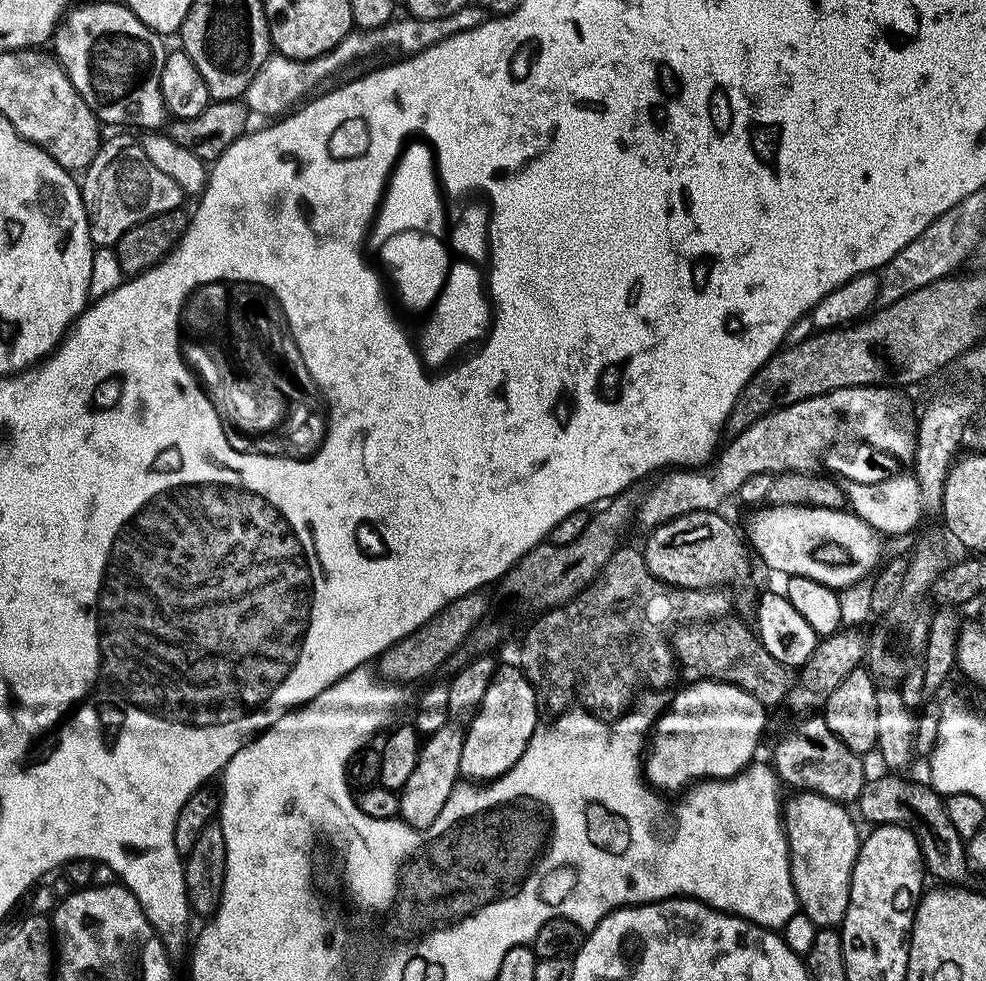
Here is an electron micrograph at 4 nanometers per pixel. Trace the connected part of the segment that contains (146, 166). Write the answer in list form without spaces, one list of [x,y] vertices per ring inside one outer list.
[[[112,136],[109,140],[107,137],[101,143],[94,162],[83,173],[82,191],[84,209],[89,214],[88,233],[96,246],[115,246],[130,226],[138,226],[138,222],[146,222],[146,218],[154,218],[154,214],[179,208],[186,200],[178,182],[158,170],[158,166],[146,158],[140,140],[132,136]]]

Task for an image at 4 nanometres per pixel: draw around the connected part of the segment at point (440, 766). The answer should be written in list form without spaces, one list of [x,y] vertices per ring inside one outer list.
[[[445,722],[442,730],[434,730],[420,745],[418,766],[414,766],[410,778],[406,778],[406,786],[401,788],[399,819],[412,828],[425,828],[442,814],[446,806],[446,798],[455,790],[461,779],[460,763],[462,762],[462,742],[465,729],[455,728],[451,722]]]

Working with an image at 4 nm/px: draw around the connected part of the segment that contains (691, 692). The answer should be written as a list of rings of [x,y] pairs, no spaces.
[[[698,680],[689,685],[673,698],[660,720],[658,716],[642,760],[647,783],[661,793],[680,794],[702,780],[729,780],[737,776],[753,763],[752,755],[768,720],[766,706],[738,686],[717,680]]]

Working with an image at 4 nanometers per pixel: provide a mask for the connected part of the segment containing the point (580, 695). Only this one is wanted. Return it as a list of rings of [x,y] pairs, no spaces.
[[[621,546],[594,583],[577,592],[567,604],[547,609],[531,621],[532,629],[520,644],[518,666],[534,686],[537,701],[552,714],[565,711],[580,699],[579,703],[597,717],[619,718],[633,707],[636,691],[647,680],[652,688],[664,688],[671,682],[674,653],[670,633],[673,629],[693,622],[713,622],[731,613],[728,611],[732,600],[724,592],[727,591],[719,587],[676,588],[673,584],[663,584],[646,566],[639,547]]]

